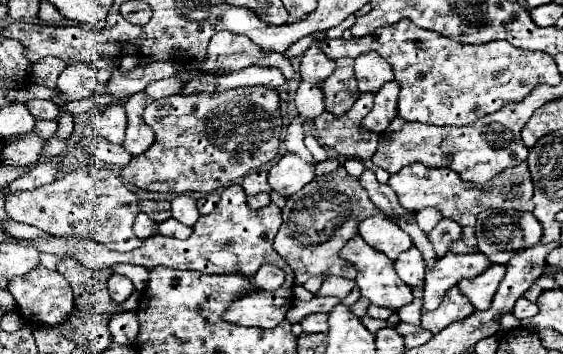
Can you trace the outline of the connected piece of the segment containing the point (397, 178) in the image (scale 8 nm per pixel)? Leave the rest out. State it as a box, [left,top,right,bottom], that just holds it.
[387,163,533,245]

